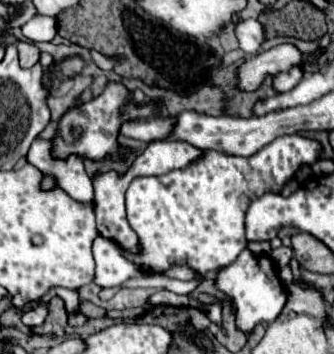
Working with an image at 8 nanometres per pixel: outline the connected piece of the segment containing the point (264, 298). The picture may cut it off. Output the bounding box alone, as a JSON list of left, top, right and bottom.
[215,249,287,337]

